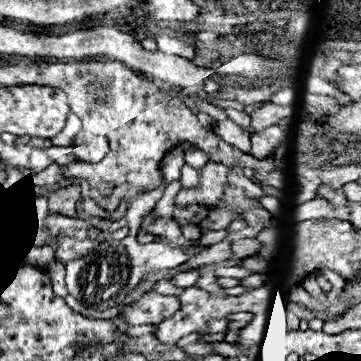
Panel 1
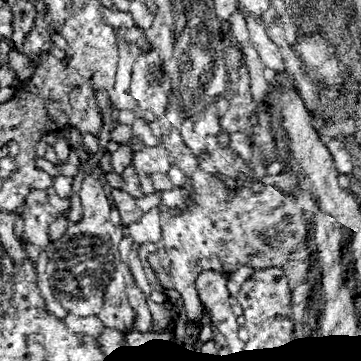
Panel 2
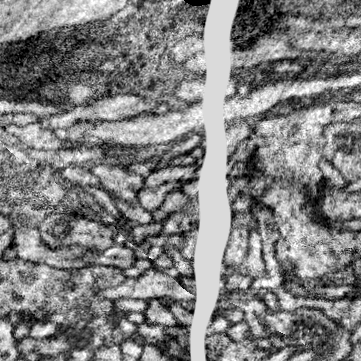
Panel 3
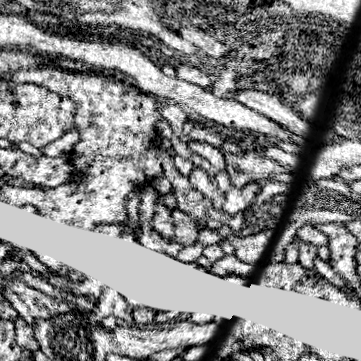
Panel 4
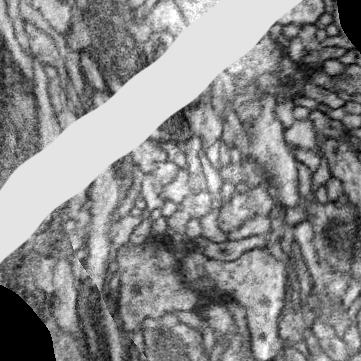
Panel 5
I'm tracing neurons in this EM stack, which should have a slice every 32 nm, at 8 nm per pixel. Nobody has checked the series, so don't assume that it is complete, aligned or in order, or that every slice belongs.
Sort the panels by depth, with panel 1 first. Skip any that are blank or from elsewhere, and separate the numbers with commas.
1, 2, 4, 3, 5

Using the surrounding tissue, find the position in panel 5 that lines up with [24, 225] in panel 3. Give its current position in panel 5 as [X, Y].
[147, 18]

